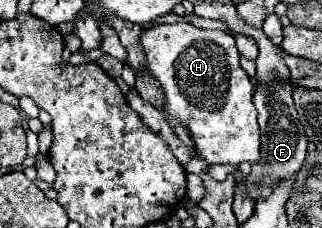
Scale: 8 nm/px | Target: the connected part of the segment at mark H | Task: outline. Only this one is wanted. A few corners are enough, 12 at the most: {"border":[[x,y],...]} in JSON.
{"border":[[141,31],[135,75],[209,165],[257,163],[253,83],[235,39]]}

